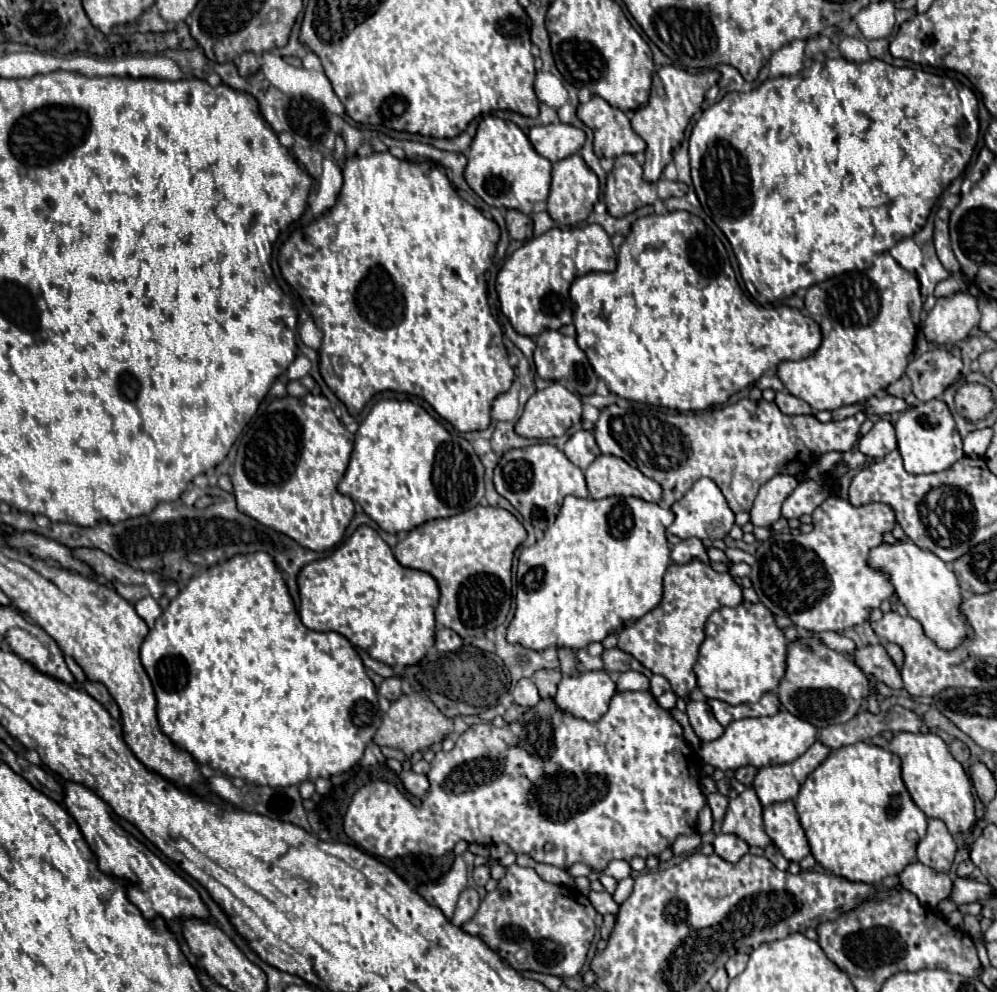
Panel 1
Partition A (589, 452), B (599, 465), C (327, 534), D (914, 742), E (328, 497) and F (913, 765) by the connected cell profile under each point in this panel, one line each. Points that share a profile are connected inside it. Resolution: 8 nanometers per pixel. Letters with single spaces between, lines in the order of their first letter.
A
B
C E
D F

